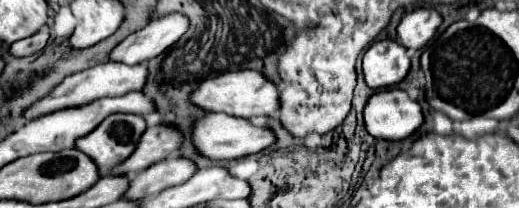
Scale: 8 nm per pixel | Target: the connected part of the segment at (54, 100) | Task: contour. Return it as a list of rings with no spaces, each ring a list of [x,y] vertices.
[[[106,62],[106,64],[98,64],[94,68],[82,70],[78,74],[66,76],[56,88],[52,88],[48,92],[48,96],[40,98],[40,102],[34,102],[32,106],[28,106],[28,110],[24,110],[24,120],[30,122],[30,120],[44,116],[48,112],[84,106],[84,104],[90,104],[90,102],[104,98],[104,96],[122,96],[122,94],[128,94],[132,90],[142,90],[142,86],[146,82],[146,74],[148,74],[148,70],[144,64],[128,66],[128,64],[120,64],[120,62]]]

